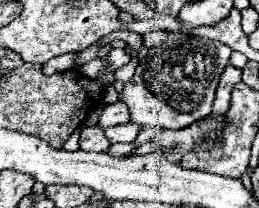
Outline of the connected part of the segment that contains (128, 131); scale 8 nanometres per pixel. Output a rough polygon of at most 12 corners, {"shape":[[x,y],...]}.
{"shape":[[136,123],[108,127],[110,143],[134,143],[140,127]]}

